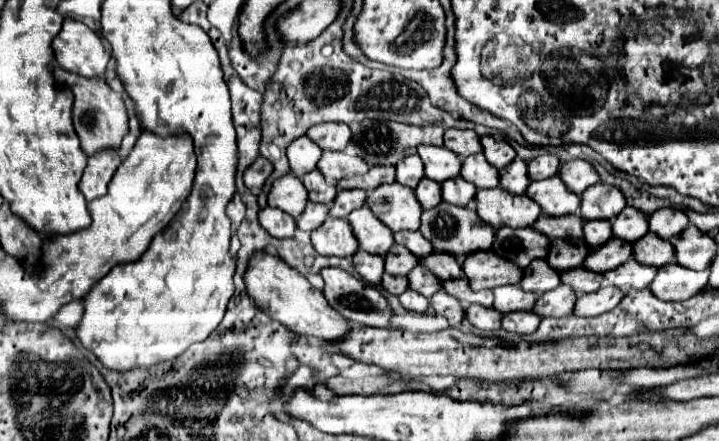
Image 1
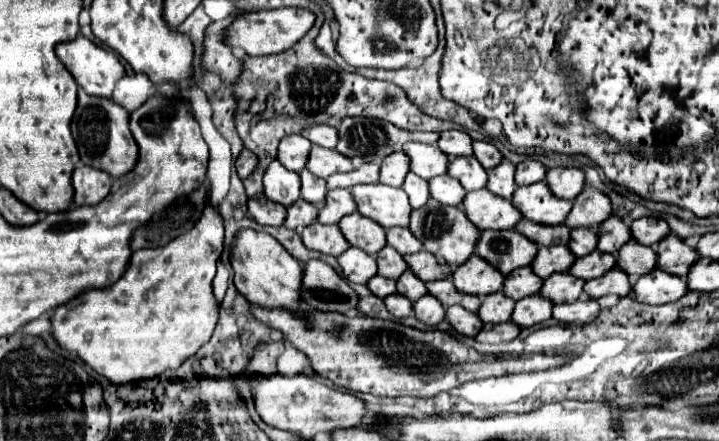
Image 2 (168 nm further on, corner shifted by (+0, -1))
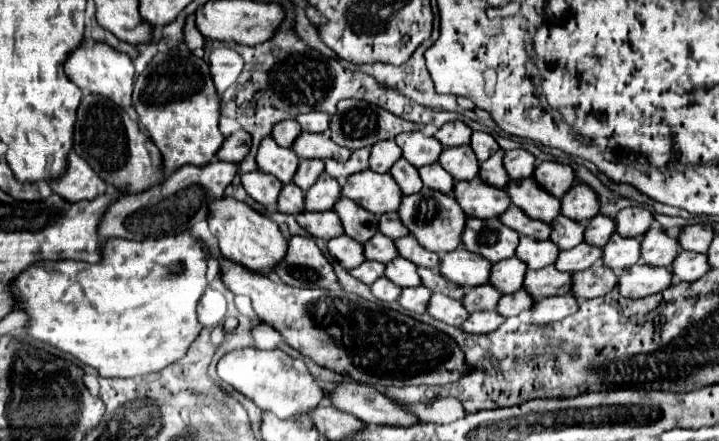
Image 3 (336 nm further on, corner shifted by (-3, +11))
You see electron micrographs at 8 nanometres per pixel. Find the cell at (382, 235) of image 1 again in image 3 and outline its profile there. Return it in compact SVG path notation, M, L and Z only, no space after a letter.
M339 198L333 210L341 218L343 232L361 244L365 244L373 234L379 232L377 216L371 212L365 212L365 208L353 204L353 200L349 198Z

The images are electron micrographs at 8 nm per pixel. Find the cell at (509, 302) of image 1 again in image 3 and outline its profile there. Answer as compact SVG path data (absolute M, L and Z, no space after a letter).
M481 284L477 288L471 288L461 304L465 304L465 310L469 312L479 312L479 310L495 310L497 302L501 298L501 292L497 292L491 284Z

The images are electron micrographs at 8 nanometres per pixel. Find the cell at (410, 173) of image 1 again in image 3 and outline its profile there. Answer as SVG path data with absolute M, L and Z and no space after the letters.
M383 140L381 144L373 144L369 156L369 168L373 172L389 172L389 168L401 158L401 148L393 140Z

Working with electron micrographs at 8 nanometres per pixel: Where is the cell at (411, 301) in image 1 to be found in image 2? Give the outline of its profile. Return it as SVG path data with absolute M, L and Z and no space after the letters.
M392 294L392 296L384 298L384 304L390 310L390 314L394 314L396 318L406 318L406 316L410 316L414 312L414 302L406 300L406 296Z

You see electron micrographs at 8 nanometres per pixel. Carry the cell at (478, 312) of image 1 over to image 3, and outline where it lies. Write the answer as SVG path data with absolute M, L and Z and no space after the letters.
M433 294L429 304L427 304L427 314L439 322L451 324L451 326L461 326L463 320L469 316L469 312L459 304L457 300L445 296L445 294Z

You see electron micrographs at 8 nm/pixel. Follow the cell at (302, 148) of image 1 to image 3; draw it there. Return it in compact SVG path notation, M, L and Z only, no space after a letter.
M283 120L281 124L273 126L271 138L273 138L279 146L289 148L299 134L301 134L301 126L297 124L297 120Z

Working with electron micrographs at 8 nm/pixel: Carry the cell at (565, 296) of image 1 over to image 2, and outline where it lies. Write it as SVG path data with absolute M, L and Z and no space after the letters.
M528 296L526 300L516 302L512 320L522 328L544 324L552 318L552 308L554 304L550 304L550 300L542 300L542 296Z

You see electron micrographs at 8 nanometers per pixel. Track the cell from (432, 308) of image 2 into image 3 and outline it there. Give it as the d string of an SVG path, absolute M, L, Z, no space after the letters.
M417 286L417 288L403 288L401 296L399 296L399 304L409 310L409 312L425 312L427 310L427 302L429 302L429 288L425 286Z

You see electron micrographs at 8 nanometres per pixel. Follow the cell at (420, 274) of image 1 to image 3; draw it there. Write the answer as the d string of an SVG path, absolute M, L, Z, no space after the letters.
M397 256L397 260L391 260L389 264L385 264L385 278L399 284L401 288L421 284L421 280L417 276L417 266L413 266L409 260L405 260L401 256Z

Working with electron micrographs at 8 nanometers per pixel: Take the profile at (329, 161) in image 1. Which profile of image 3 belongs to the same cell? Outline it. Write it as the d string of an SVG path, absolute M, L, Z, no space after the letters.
M301 132L301 136L297 136L297 140L293 142L291 150L295 150L299 158L319 158L319 160L335 158L339 162L345 162L351 156L351 150L335 144L327 132L325 134Z

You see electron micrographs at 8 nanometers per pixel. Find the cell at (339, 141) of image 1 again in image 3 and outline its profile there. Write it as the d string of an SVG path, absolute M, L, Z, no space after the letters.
M309 112L309 114L301 114L297 116L297 122L301 124L301 128L305 132L327 132L329 130L329 116L325 112Z

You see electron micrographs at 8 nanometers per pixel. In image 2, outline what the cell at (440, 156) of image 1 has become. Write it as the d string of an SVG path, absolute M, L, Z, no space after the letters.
M410 142L404 146L404 152L410 156L410 170L424 180L446 174L446 168L450 164L450 158L440 152L438 146Z

